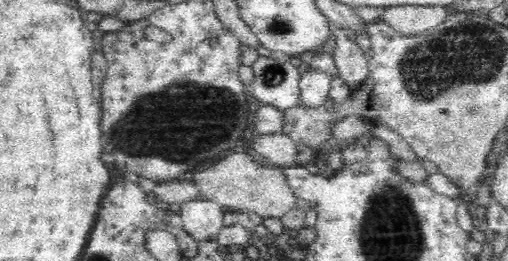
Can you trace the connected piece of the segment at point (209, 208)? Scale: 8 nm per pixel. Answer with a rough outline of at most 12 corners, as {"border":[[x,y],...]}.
{"border":[[200,198],[182,203],[183,228],[197,241],[216,239],[224,208]]}

